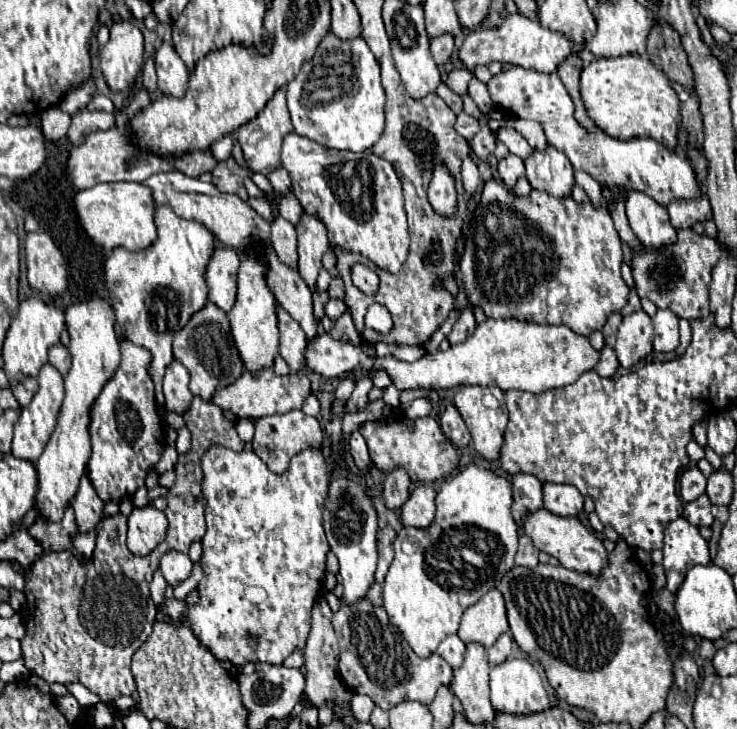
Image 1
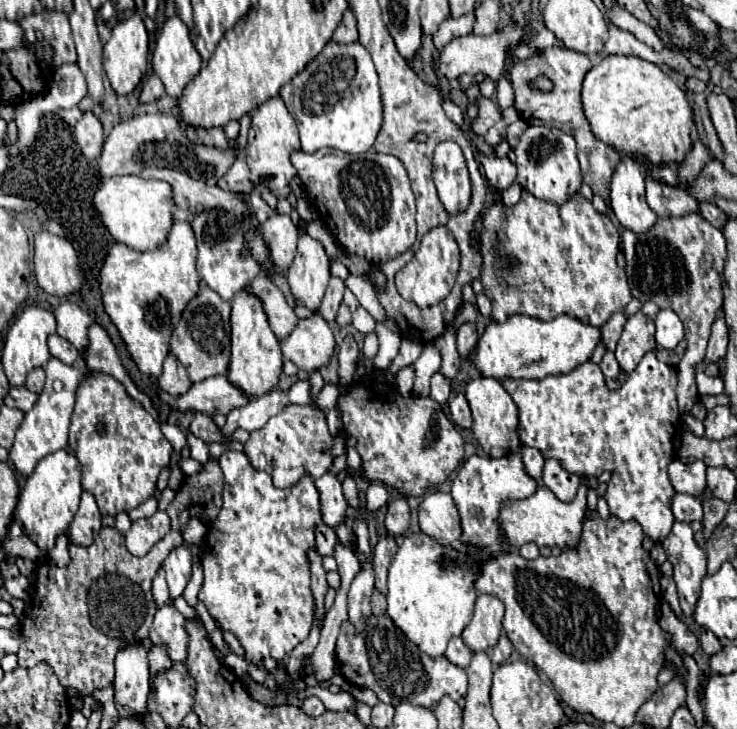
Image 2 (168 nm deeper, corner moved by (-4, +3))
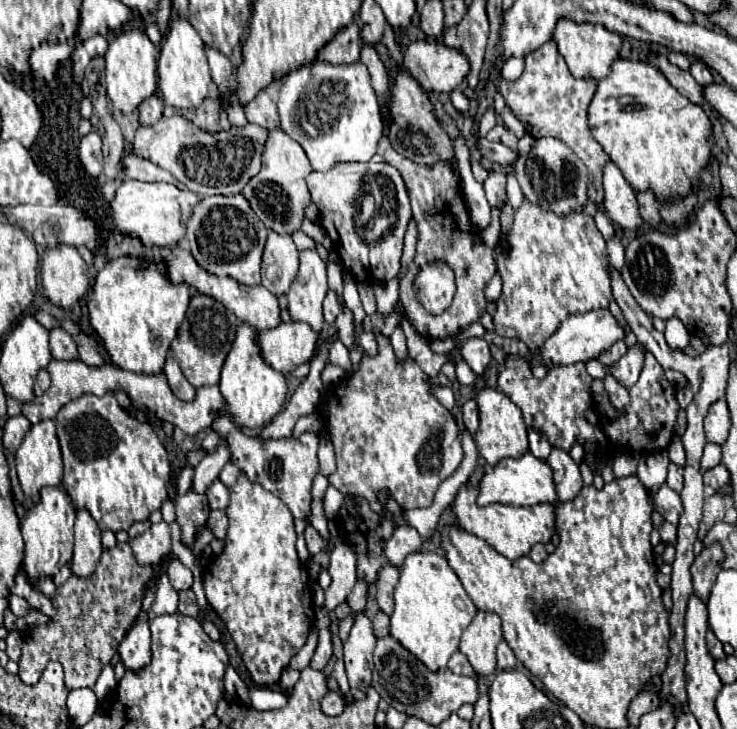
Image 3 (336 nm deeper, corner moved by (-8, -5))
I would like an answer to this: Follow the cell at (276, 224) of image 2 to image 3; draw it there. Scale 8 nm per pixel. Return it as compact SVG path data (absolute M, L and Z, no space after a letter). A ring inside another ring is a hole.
M268 232L262 256L262 286L272 294L286 294L298 272L298 248L290 234Z

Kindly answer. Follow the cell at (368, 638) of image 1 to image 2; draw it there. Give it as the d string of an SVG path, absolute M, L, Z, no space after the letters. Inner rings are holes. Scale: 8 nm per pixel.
M370 616L368 628L364 634L356 634L354 626L346 620L342 624L338 642L336 642L336 656L340 664L342 676L358 688L370 688L378 694L384 704L398 706L402 702L424 706L434 710L442 696L450 696L458 700L468 690L466 670L452 664L448 658L430 658L420 654L418 646L410 642L388 616Z

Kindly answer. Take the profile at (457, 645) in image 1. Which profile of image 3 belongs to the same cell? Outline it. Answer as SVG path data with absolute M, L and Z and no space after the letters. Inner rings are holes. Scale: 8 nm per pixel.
M454 652L452 658L448 660L448 668L454 672L454 674L462 674L462 676L476 676L474 668L470 666L468 658L462 654L462 652Z

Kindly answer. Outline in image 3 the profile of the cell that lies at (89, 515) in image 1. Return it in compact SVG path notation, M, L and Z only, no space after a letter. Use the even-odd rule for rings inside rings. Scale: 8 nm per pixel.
M82 508L78 510L78 518L74 524L74 558L72 558L72 574L88 576L96 568L96 562L102 554L100 544L100 528L92 514Z

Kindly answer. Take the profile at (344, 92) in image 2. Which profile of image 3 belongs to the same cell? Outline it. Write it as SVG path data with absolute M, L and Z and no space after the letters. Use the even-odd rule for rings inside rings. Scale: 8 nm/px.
M316 60L308 66L308 80L300 88L292 86L292 74L288 74L280 88L278 112L282 128L300 142L312 168L320 172L330 170L336 162L368 162L382 136L380 106L362 62L334 66ZM292 94L296 94L296 102L292 102Z

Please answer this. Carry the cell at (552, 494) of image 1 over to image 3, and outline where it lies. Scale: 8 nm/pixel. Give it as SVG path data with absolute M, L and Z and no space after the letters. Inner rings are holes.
M556 448L546 462L554 472L558 502L572 502L572 498L576 498L576 494L582 490L582 476L578 464L570 458L570 454L564 454L564 450Z

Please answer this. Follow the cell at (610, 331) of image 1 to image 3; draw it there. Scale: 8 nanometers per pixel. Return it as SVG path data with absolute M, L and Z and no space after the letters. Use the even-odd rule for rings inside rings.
M618 340L612 348L608 348L604 354L600 354L598 360L600 360L604 366L612 366L624 352L626 352L626 344L624 344L624 340Z

